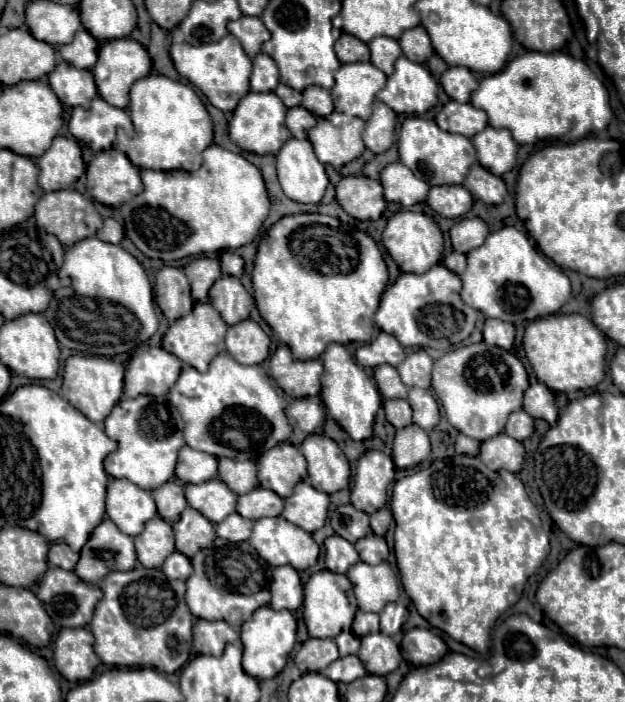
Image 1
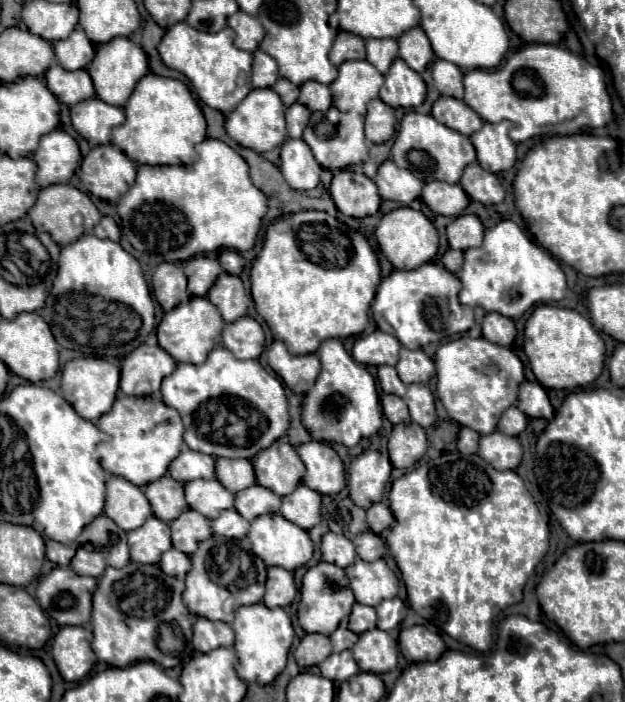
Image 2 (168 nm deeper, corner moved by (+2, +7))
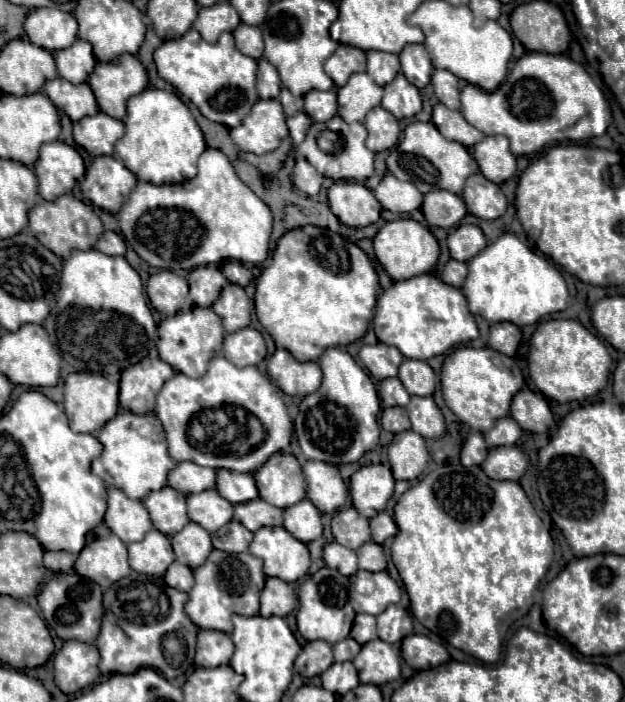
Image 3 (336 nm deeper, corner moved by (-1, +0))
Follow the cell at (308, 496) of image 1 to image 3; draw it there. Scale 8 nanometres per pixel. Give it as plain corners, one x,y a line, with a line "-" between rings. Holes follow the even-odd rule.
301,499
299,503
287,507
283,519
283,527
303,543
311,543
321,537
321,513
317,511
317,507
313,507
313,503
309,503
309,499

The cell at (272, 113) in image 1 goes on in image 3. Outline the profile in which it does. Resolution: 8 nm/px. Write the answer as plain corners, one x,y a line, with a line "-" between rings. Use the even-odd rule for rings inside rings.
259,99
243,123
237,129
231,129
235,145
265,145
265,151
271,151
271,145
279,145
287,135
285,113
275,99

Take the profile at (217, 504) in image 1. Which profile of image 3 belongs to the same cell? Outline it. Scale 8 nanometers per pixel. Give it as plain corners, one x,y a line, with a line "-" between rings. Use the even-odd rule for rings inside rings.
217,489
187,495
187,511
189,519
205,527
209,533
215,533
217,529
227,525
233,517
233,505
223,499

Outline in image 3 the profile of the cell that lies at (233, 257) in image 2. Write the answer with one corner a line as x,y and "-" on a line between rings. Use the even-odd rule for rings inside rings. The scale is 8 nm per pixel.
225,261
225,263
221,265
221,271
223,271
223,275
225,275
231,283
235,283
235,285
239,285
239,287
247,287
249,281
253,279
251,271
249,271
243,263
237,263
237,261

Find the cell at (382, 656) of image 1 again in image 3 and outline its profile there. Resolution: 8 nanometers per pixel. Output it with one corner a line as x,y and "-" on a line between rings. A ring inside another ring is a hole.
373,639
361,647
361,653
353,659
361,683
383,685
401,675
399,651
381,639

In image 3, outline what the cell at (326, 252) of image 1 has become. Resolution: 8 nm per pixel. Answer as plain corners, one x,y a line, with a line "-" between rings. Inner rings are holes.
305,225
287,231
279,239
271,257
271,265
265,267
257,279
255,309
257,317
261,315
259,323
273,337
277,347
287,349
297,361
317,361
327,347
345,347
365,335
369,321
373,319
377,291
377,273
369,257
357,245
347,243
341,235
331,233
329,229

